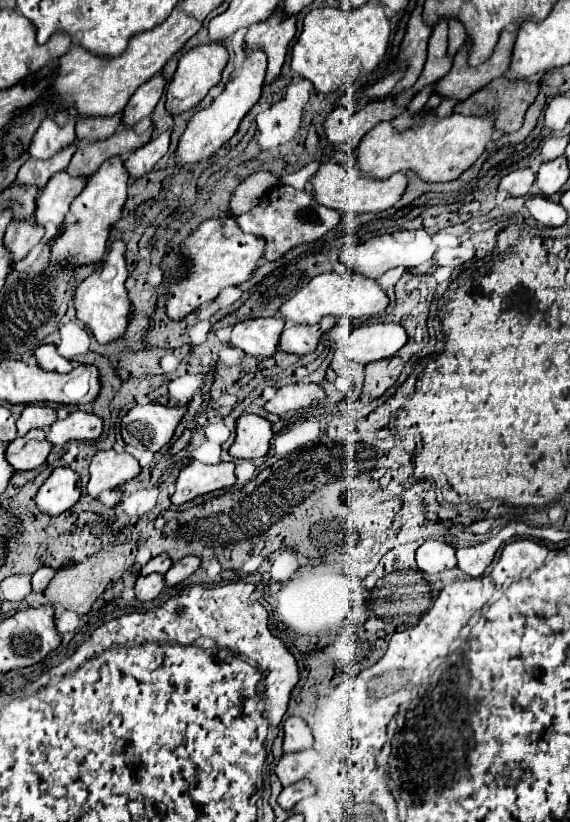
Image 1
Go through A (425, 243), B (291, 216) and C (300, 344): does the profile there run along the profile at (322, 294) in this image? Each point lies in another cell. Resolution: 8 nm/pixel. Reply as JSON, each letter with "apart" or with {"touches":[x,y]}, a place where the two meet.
{"A":{"touches":[361,274]},"B":"apart","C":{"touches":[315,323]}}

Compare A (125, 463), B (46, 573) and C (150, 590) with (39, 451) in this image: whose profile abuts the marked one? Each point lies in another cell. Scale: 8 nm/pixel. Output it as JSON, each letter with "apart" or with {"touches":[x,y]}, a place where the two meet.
{"A":"apart","B":"apart","C":"apart"}

